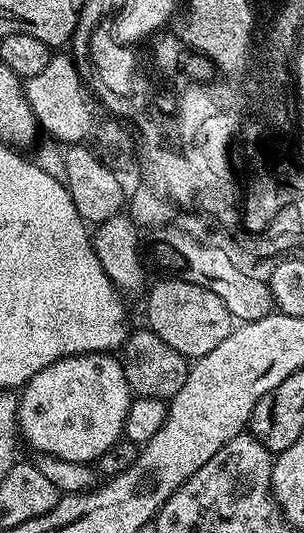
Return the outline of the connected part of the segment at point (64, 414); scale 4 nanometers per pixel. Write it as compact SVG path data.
M111 353L66 355L64 359L53 361L45 369L38 371L28 383L24 383L21 394L17 399L17 431L22 442L24 439L32 447L32 452L41 455L61 457L61 461L89 464L94 464L103 456L105 449L119 442L133 398L131 386L125 381L123 364Z

